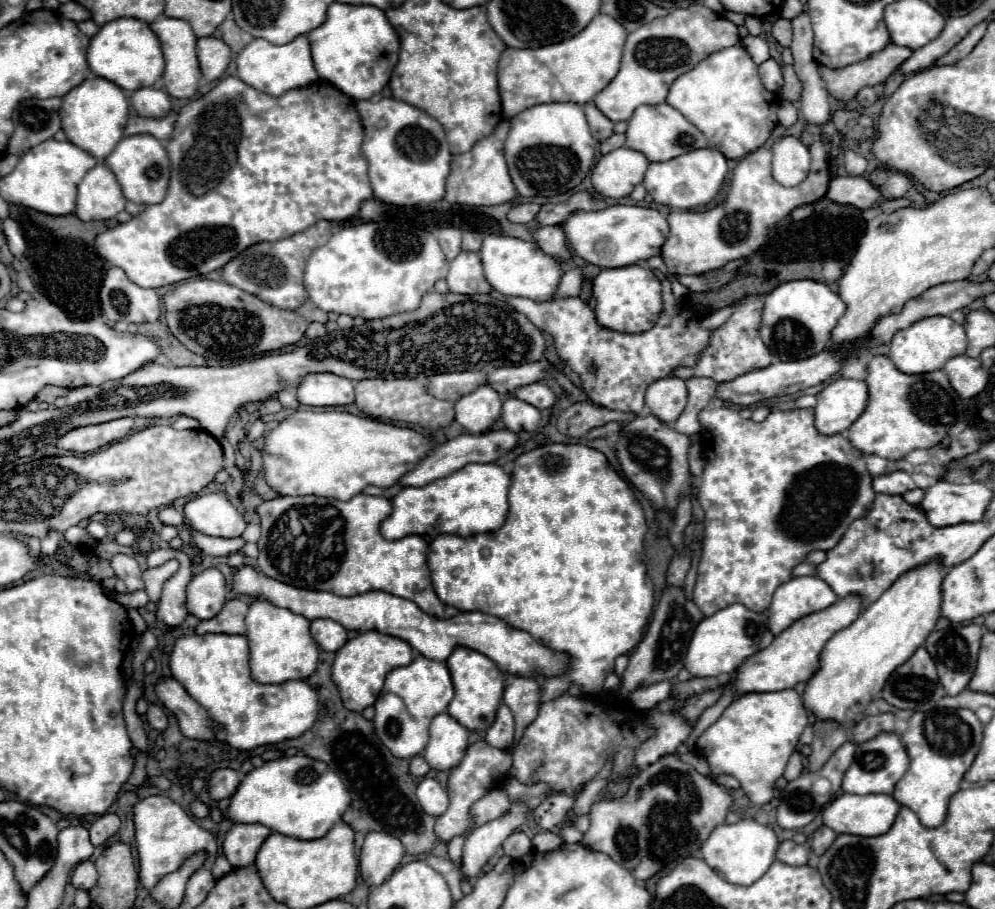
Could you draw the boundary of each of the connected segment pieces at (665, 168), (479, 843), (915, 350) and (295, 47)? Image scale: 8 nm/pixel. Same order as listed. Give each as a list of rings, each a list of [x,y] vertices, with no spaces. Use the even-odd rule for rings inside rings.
[[[701,148],[695,152],[687,152],[667,162],[651,162],[643,180],[645,190],[653,196],[657,204],[669,206],[673,210],[689,210],[695,206],[709,204],[723,186],[727,176],[727,160],[721,152],[713,148]]]
[[[511,804],[507,816],[491,820],[469,834],[463,846],[463,878],[469,880],[481,872],[483,864],[495,854],[501,842],[525,822],[527,812],[523,804]]]
[[[931,316],[915,322],[905,330],[899,330],[891,340],[889,358],[905,374],[925,374],[941,370],[949,358],[965,354],[965,348],[967,348],[967,336],[961,324],[953,322],[949,316]]]
[[[297,36],[293,42],[283,44],[283,46],[275,46],[263,38],[255,38],[251,44],[247,44],[239,52],[237,72],[245,84],[271,96],[281,96],[291,88],[309,86],[319,78],[311,60],[311,48],[309,48],[307,36]]]

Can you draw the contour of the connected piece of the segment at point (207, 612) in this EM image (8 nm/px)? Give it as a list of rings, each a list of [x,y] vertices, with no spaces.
[[[207,568],[193,576],[187,586],[187,610],[199,620],[217,616],[225,604],[227,586],[217,568]]]

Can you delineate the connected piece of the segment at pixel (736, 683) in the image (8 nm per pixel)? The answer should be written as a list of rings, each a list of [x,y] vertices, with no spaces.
[[[847,596],[839,598],[835,604],[821,612],[813,612],[809,616],[799,618],[795,624],[791,624],[785,632],[775,636],[775,640],[759,650],[757,654],[749,656],[739,668],[731,682],[737,696],[751,694],[751,692],[777,692],[793,688],[797,682],[807,682],[819,664],[819,654],[825,646],[825,642],[839,630],[847,628],[861,612],[863,602],[859,596]]]

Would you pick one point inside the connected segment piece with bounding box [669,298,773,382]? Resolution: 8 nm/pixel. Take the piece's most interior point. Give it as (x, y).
(736, 347)

